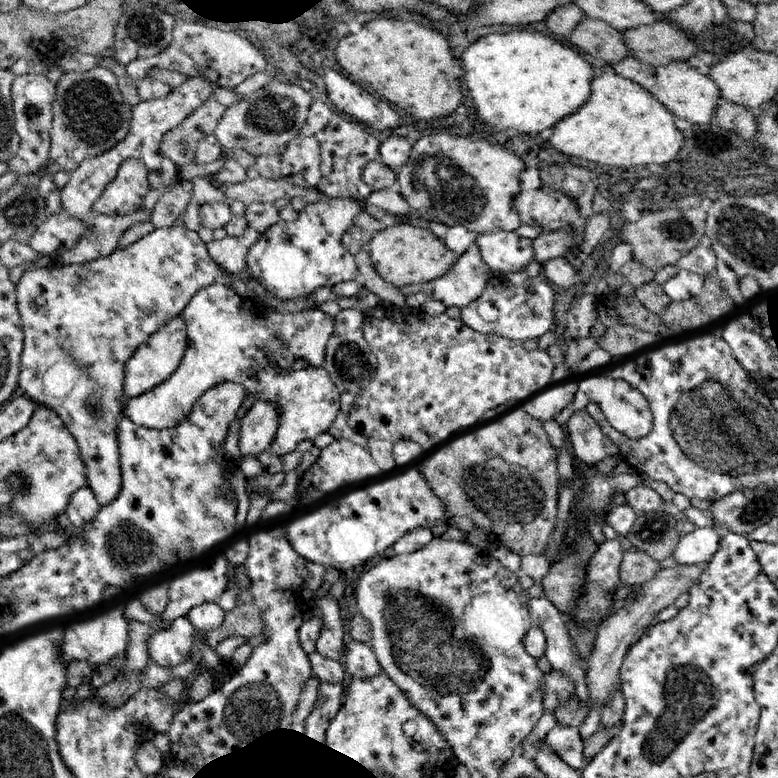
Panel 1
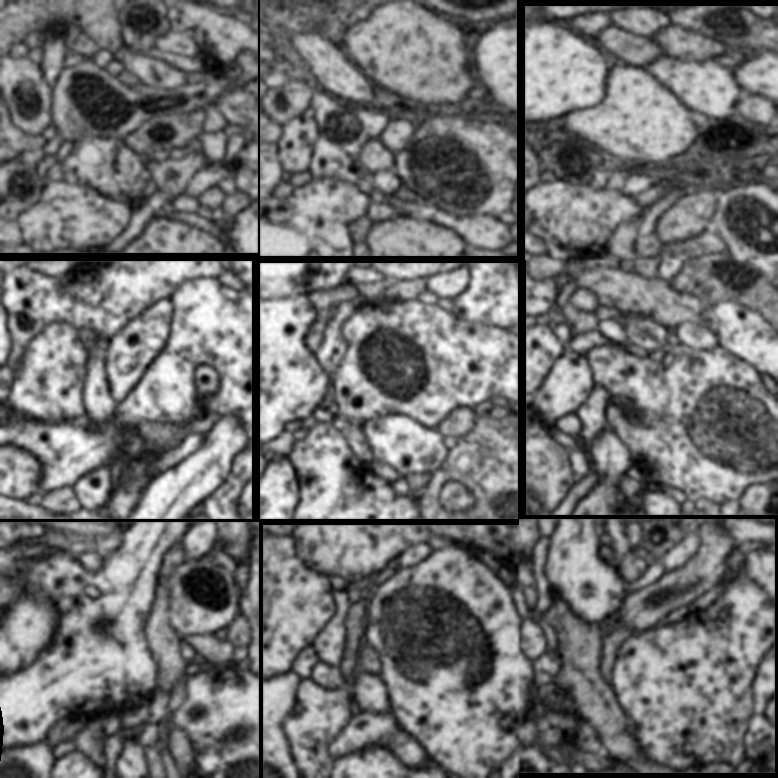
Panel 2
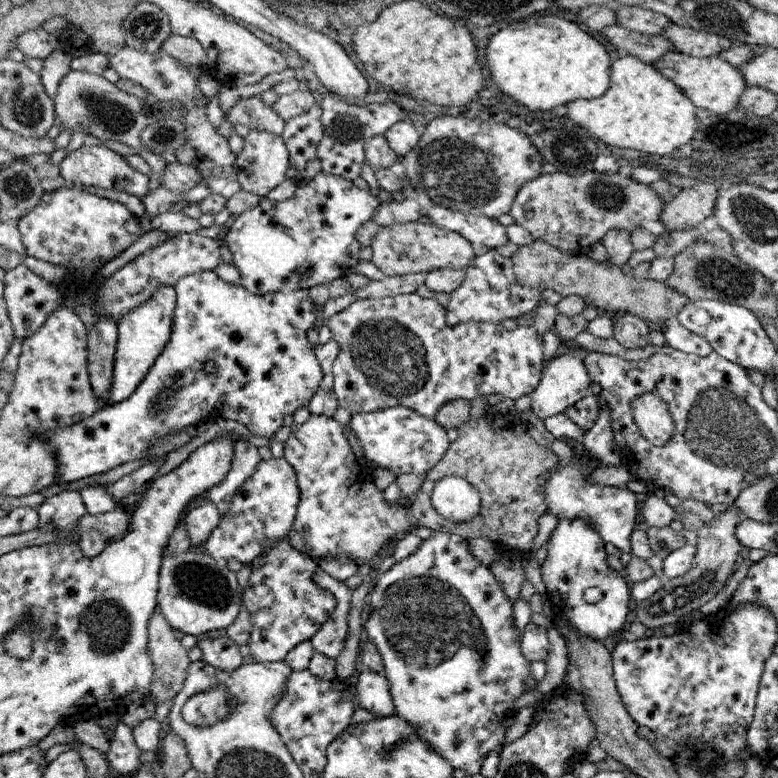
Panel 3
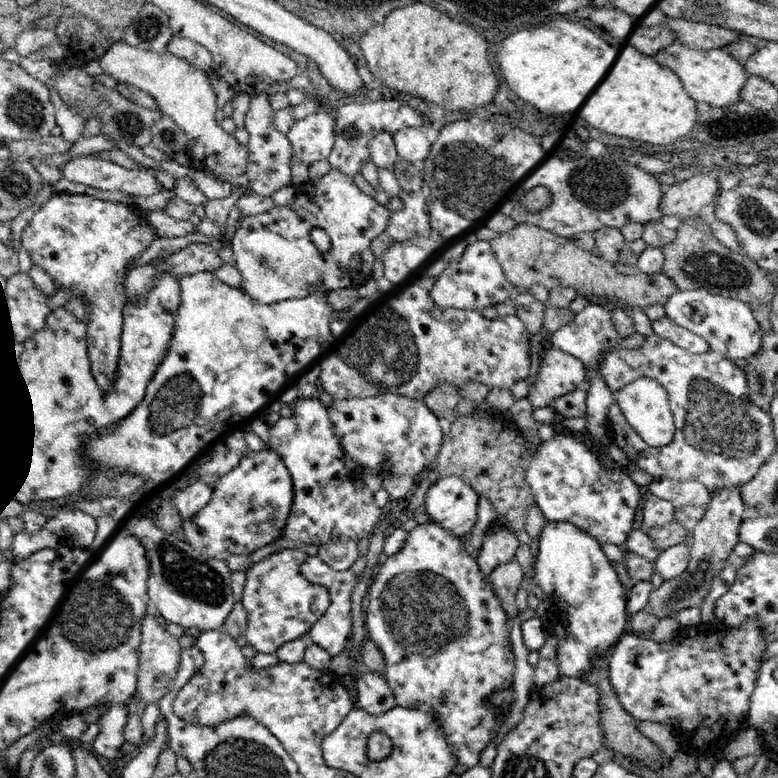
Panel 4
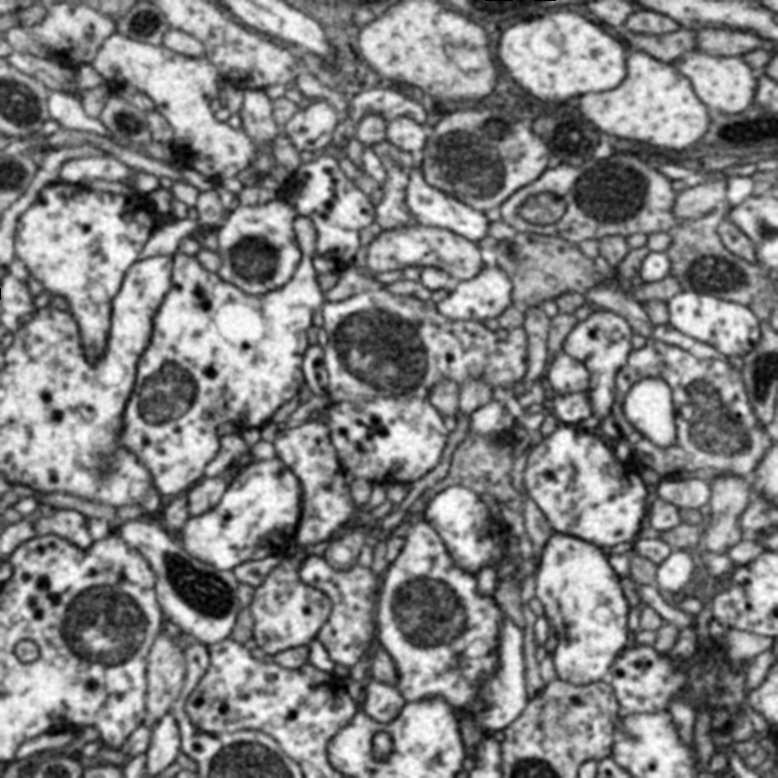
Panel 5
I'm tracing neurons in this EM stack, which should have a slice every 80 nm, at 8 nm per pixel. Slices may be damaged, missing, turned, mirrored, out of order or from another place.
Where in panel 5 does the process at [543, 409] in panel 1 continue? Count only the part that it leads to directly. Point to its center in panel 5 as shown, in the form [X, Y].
[567, 375]

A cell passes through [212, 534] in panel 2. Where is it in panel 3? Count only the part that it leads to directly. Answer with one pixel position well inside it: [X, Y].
[200, 522]

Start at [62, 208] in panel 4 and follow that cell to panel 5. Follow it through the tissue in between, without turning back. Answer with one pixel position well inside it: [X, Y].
[80, 243]

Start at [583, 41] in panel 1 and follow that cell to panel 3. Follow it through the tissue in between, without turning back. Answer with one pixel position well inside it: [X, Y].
[649, 49]

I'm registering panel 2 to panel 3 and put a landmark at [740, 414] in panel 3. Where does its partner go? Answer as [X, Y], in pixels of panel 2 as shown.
[746, 409]

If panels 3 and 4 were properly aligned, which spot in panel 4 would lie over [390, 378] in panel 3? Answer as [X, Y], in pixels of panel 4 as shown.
[379, 367]

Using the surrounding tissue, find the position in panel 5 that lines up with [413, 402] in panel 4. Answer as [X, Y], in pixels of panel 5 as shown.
[421, 410]

